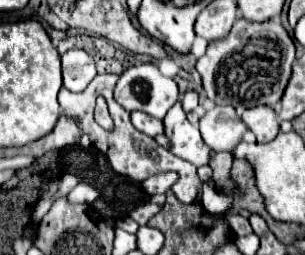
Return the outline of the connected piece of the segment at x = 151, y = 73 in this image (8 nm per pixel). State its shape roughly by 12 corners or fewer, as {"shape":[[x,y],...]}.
{"shape":[[146,62],[122,72],[114,100],[164,120],[180,100],[172,78]]}

